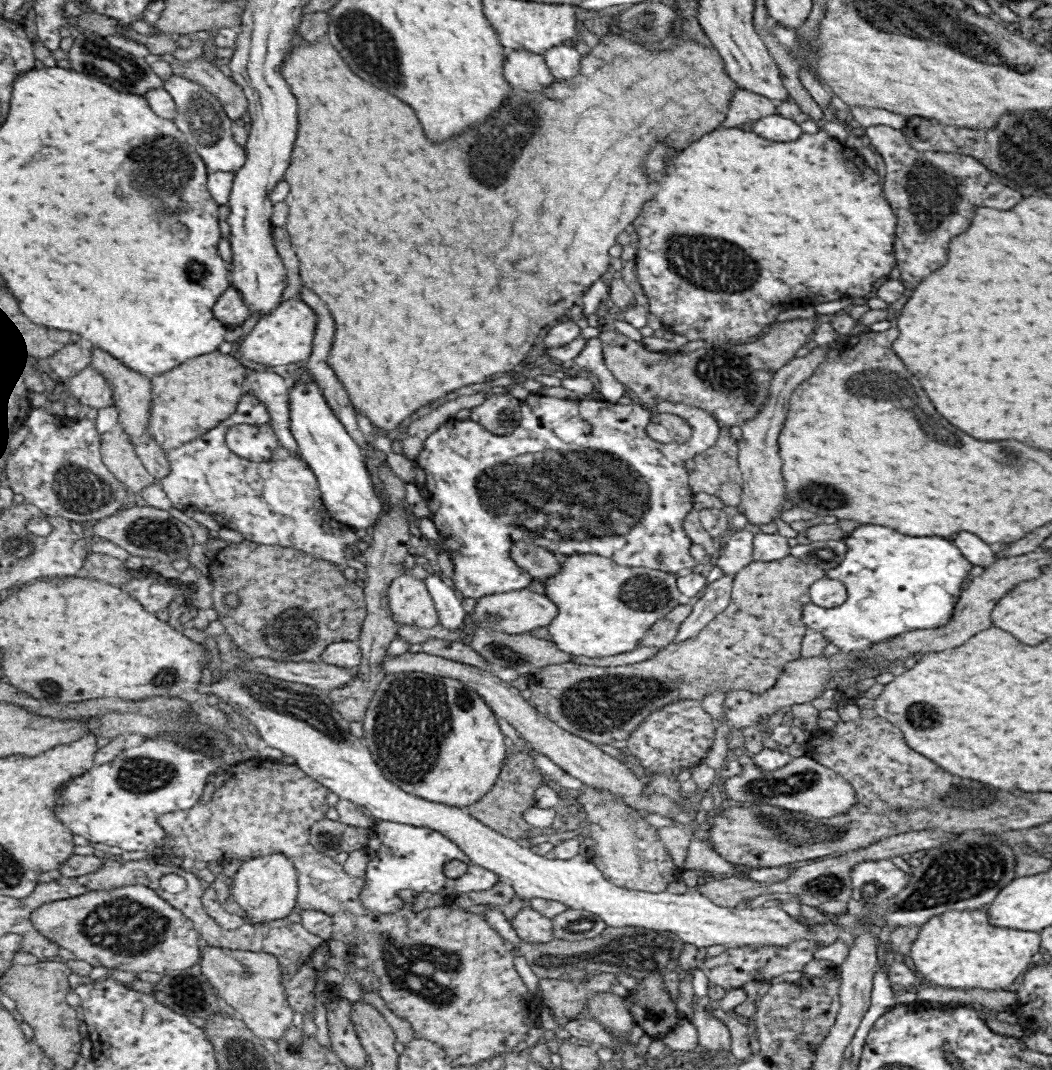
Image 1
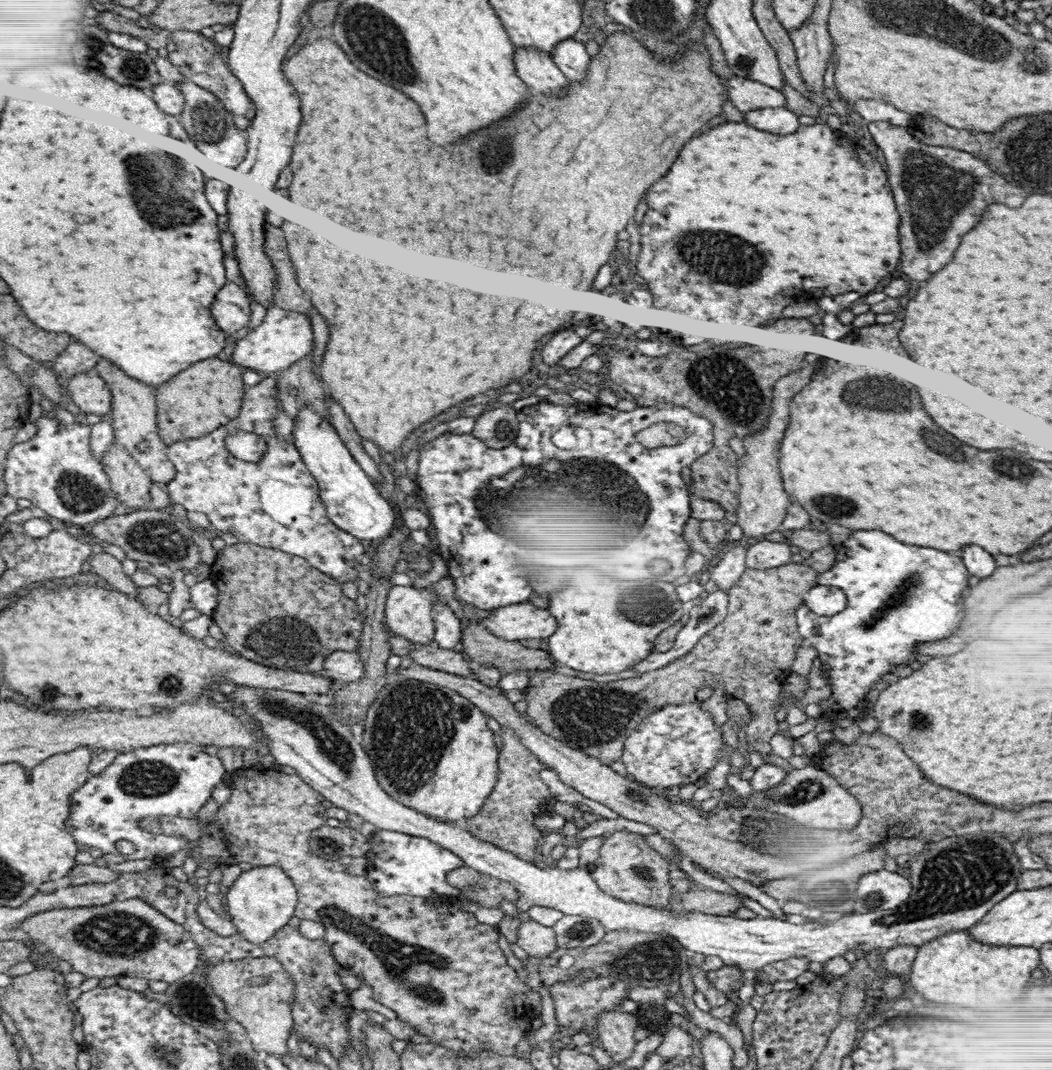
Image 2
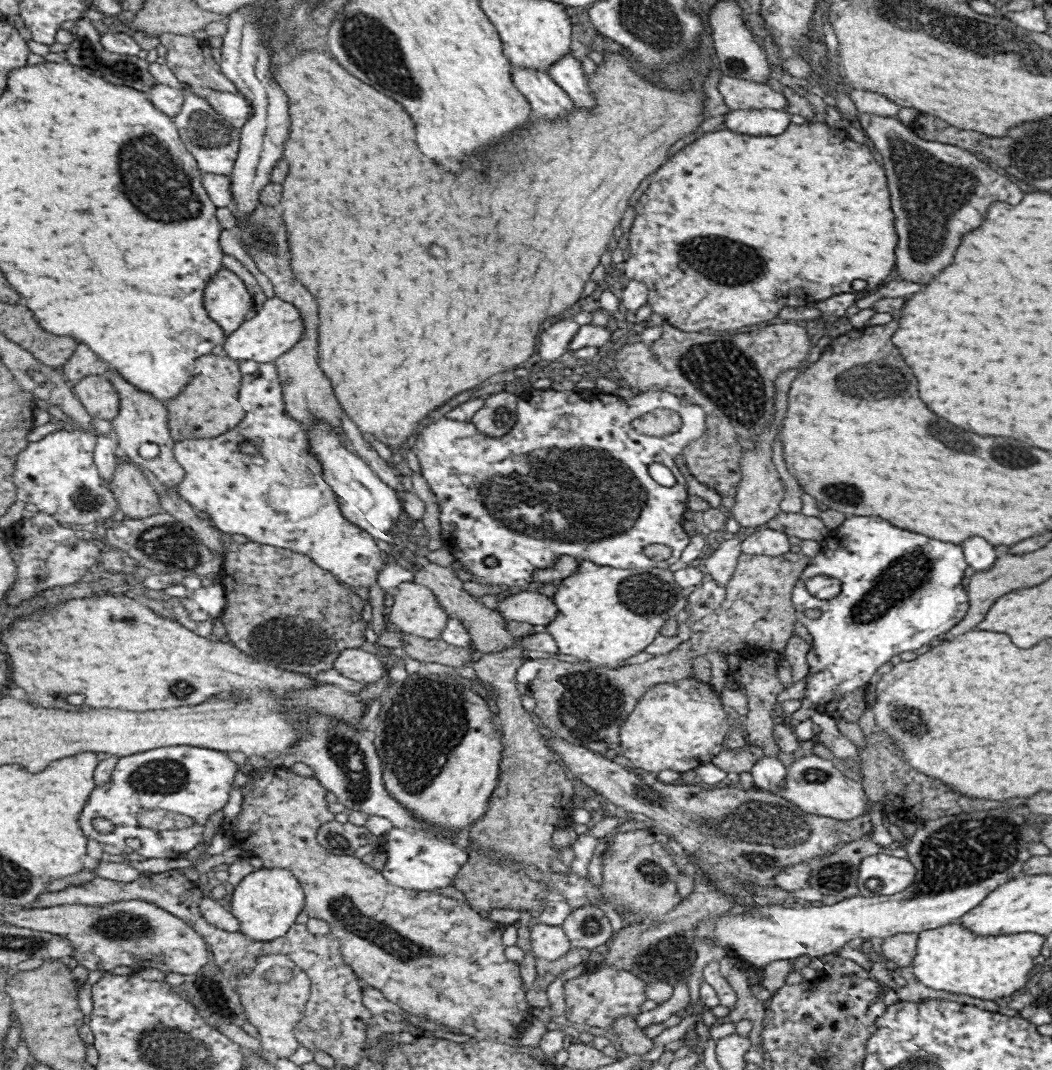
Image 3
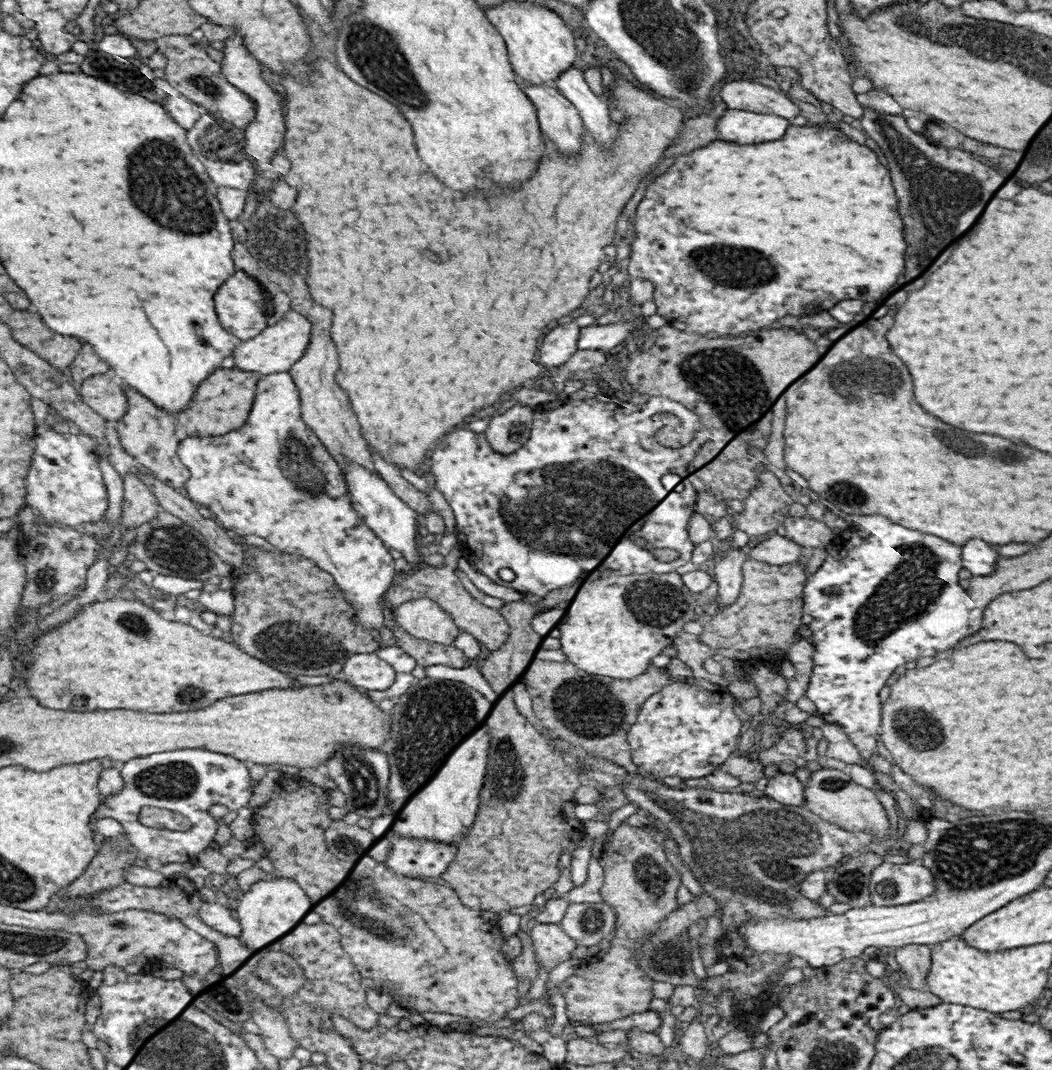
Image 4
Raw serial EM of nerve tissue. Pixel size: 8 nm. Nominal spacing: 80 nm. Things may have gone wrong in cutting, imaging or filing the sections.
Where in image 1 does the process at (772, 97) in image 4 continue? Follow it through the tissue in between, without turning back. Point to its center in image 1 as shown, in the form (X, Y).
(745, 108)

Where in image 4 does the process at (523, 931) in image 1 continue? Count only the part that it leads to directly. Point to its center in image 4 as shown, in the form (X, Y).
(551, 946)

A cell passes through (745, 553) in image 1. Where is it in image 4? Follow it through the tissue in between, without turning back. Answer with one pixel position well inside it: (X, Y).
(728, 571)

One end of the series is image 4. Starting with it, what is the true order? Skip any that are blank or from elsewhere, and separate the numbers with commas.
4, 3, 2, 1

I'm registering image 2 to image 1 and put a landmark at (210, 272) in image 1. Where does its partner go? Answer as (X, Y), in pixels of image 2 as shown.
(209, 276)

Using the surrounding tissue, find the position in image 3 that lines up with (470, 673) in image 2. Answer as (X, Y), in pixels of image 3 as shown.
(478, 668)

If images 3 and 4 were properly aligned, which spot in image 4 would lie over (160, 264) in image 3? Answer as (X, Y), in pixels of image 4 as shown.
(173, 274)

